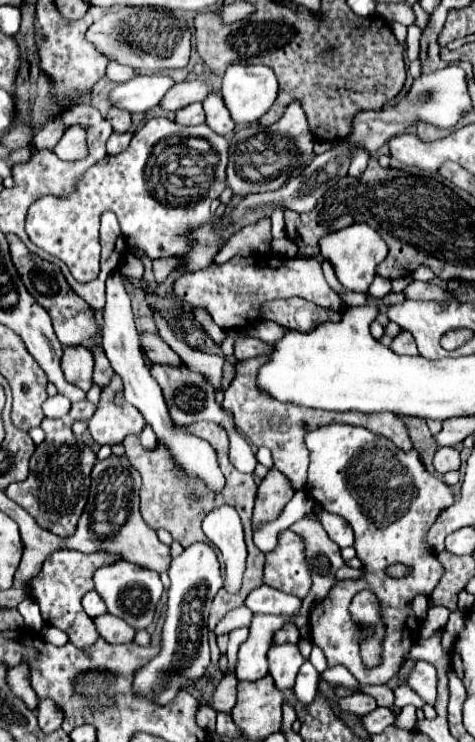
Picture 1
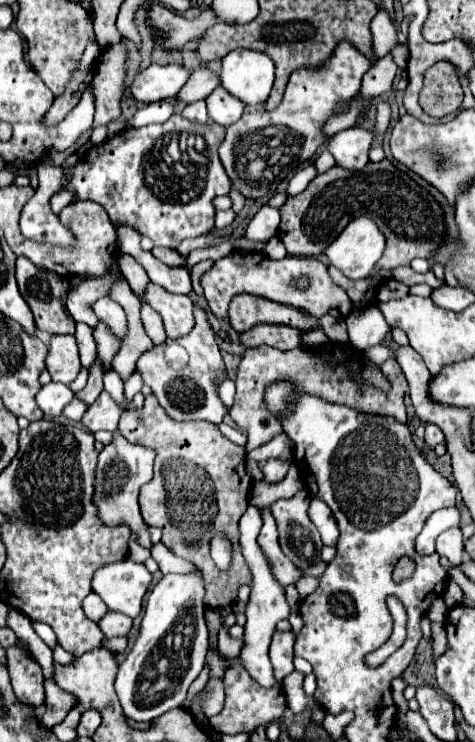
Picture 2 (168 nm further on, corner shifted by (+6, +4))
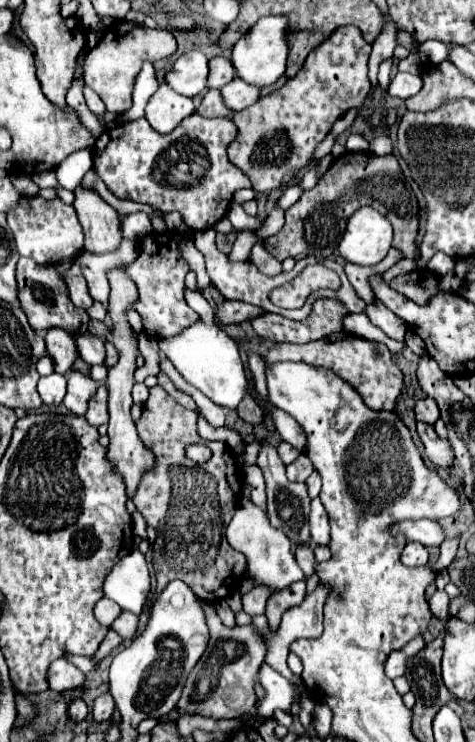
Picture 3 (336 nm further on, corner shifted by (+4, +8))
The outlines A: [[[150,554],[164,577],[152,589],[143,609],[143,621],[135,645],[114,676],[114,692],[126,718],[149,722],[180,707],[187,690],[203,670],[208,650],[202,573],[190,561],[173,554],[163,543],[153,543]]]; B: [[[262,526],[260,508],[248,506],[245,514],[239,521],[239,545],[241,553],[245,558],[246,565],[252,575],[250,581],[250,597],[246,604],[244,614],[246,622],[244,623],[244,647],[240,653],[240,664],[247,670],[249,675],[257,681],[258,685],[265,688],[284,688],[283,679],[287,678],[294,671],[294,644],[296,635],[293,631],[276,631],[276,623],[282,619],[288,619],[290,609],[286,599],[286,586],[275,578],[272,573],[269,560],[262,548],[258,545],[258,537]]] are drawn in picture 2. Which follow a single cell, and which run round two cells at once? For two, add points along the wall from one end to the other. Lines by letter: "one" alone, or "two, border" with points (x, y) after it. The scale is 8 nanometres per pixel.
A: two, border (197, 571), (194, 573), (169, 573), (164, 576)
B: two, border (275, 629), (270, 638), (267, 653), (273, 675), (281, 683)

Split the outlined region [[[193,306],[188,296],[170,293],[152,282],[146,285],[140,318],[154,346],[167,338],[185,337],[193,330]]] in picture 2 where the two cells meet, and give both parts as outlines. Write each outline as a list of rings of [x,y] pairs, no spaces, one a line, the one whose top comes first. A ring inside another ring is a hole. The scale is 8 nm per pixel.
[[[150,282],[145,287],[143,303],[162,317],[162,325],[169,339],[185,337],[195,326],[194,303],[188,296],[170,293],[164,287]]]
[[[142,304],[140,312],[142,325],[148,337],[153,341],[154,346],[162,344],[168,337],[166,337],[164,326],[162,325],[162,317],[157,314],[155,310],[146,304]]]

